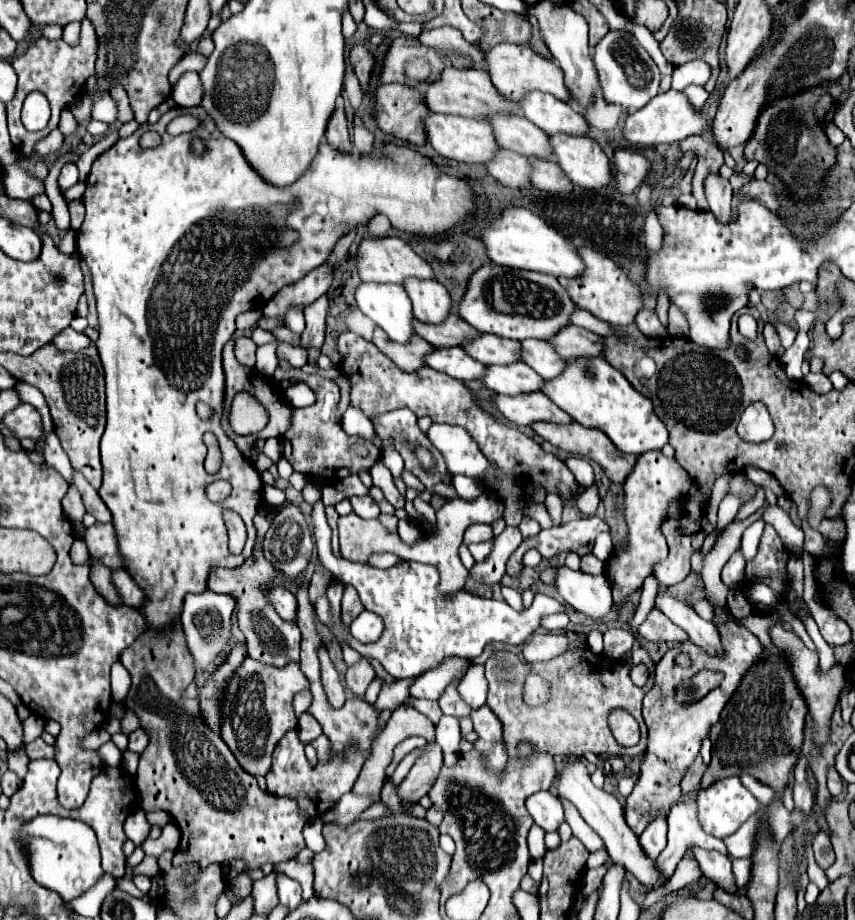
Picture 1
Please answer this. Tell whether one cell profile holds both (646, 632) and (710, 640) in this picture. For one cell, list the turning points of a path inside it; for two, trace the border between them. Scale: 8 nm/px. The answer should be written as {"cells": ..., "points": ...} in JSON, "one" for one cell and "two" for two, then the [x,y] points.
{"cells":"two","points":[[655,607],[661,610],[671,622],[680,626],[688,634],[688,639]]}

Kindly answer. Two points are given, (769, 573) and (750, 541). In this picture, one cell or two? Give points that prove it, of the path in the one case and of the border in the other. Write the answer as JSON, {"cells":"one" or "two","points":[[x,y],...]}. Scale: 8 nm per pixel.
{"cells":"two","points":[[746,561],[751,561],[753,558],[755,558],[759,547],[759,542],[761,536],[764,534],[764,529],[766,528],[766,525]]}

